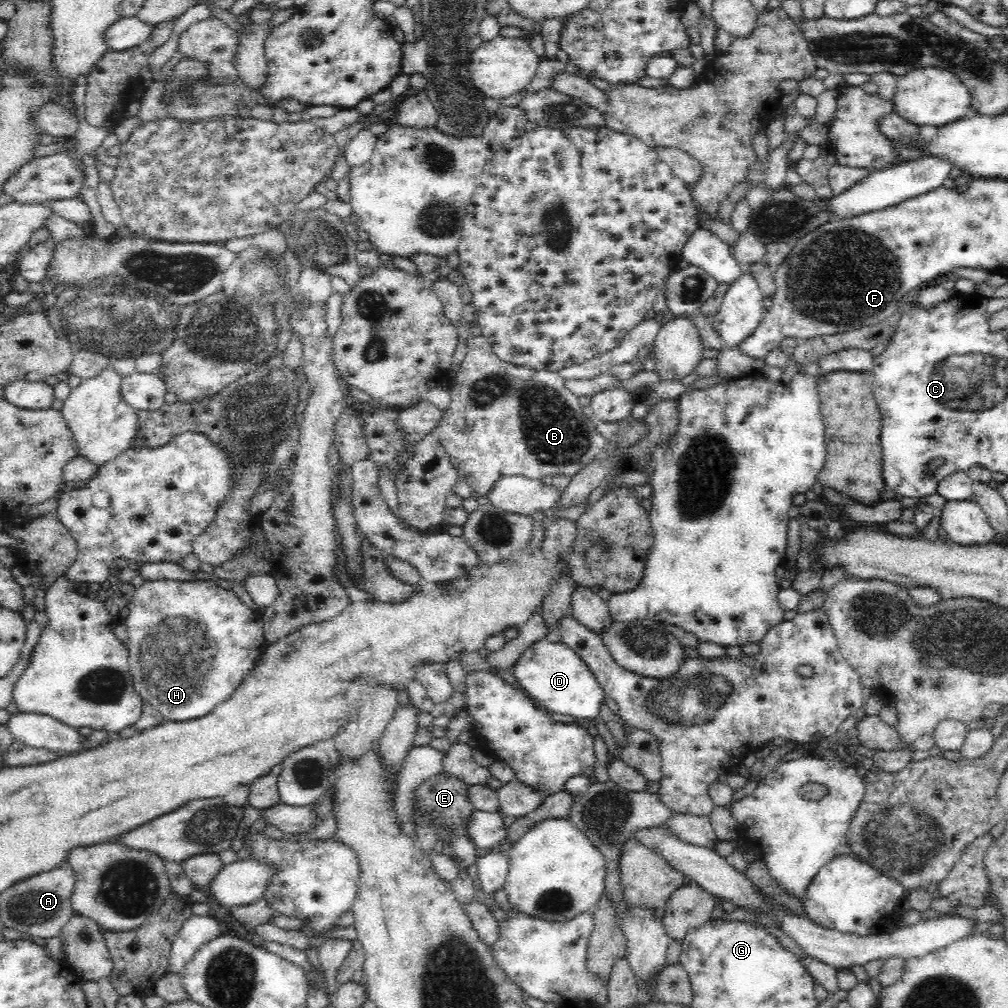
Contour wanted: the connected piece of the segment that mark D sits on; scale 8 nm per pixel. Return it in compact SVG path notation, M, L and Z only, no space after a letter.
M545 638L531 644L510 668L516 684L522 686L529 698L538 702L544 710L556 714L568 714L574 718L593 719L599 715L602 701L606 699L603 688L595 680L586 663L573 648L560 643L552 643Z

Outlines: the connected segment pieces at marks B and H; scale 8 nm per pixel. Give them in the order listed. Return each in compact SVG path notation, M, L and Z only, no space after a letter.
M484 336L467 341L466 358L460 372L449 386L451 402L443 411L433 436L440 441L446 453L459 460L459 475L472 488L473 496L481 501L494 484L506 476L523 476L538 480L543 476L573 477L608 446L607 440L596 429L596 420L584 416L578 397L566 387L558 371L531 371L525 367L507 364L498 359Z
M205 577L193 582L145 581L135 590L127 606L129 615L124 622L133 687L143 701L158 710L166 721L194 720L206 716L206 710L212 710L220 702L226 702L268 648L261 611L244 605L235 589L220 588L214 578Z

